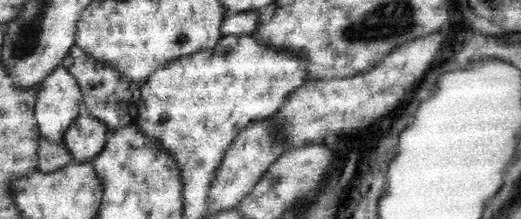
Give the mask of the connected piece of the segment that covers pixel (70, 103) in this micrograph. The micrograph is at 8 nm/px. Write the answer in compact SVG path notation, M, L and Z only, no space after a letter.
M58 65L42 82L40 90L36 94L35 117L41 136L53 143L62 143L64 134L68 130L68 126L74 122L78 116L78 105L82 102L78 81L64 68Z

